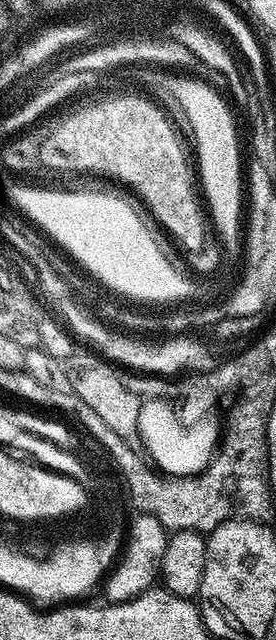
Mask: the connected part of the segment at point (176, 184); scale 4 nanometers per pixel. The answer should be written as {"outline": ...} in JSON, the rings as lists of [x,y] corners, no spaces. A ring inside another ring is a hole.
{"outline":[[[135,96],[139,97],[111,97],[108,101],[87,105],[84,109],[77,110],[72,117],[65,118],[56,129],[52,128],[47,133],[51,139],[49,148],[43,149],[43,167],[56,171],[88,169],[95,175],[104,173],[107,177],[116,177],[147,204],[148,211],[175,236],[176,246],[180,250],[184,250],[186,245],[199,246],[209,240],[209,225],[197,192],[197,177],[192,162],[191,165],[187,162],[187,153],[183,150],[174,127],[167,122],[166,115],[153,102],[146,101],[143,98],[146,96]]]}

